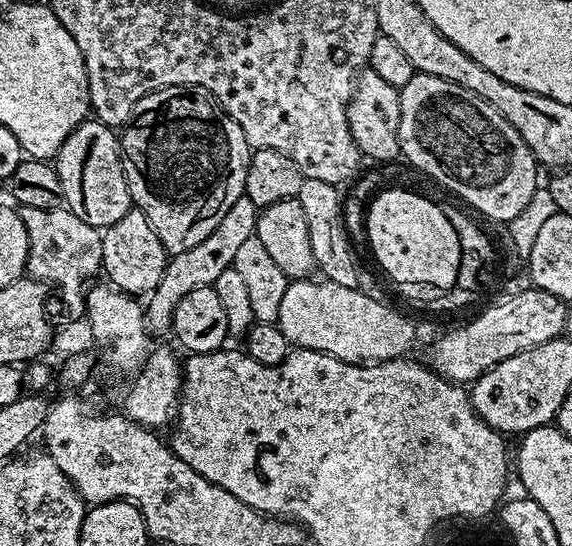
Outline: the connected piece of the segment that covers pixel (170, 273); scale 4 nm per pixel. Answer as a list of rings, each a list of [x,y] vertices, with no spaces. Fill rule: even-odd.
[[[245,194],[241,195],[239,201],[235,201],[235,205],[227,209],[227,213],[223,213],[223,221],[219,221],[219,225],[211,229],[211,237],[207,237],[207,241],[199,241],[195,249],[187,249],[183,253],[172,256],[166,262],[163,277],[156,289],[148,296],[145,307],[145,322],[150,332],[168,332],[172,328],[173,314],[179,301],[183,301],[183,297],[187,297],[191,289],[212,287],[219,273],[232,267],[239,245],[246,243],[247,237],[251,237],[256,232],[258,214],[258,207]]]

